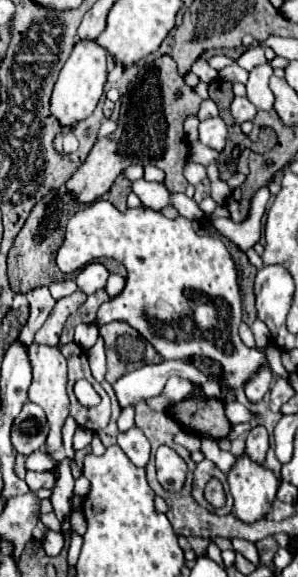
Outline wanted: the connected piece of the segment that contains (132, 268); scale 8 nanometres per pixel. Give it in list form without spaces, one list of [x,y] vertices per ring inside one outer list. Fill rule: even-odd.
[[[95,201],[79,209],[69,219],[65,241],[57,251],[57,267],[63,273],[71,273],[73,269],[81,269],[97,257],[117,257],[117,261],[127,267],[127,283],[123,293],[99,307],[99,325],[105,325],[109,321],[125,321],[147,341],[151,341],[151,345],[163,359],[207,355],[215,359],[223,369],[221,377],[213,377],[183,361],[143,365],[123,375],[113,385],[121,407],[135,405],[159,395],[165,381],[173,375],[187,377],[189,381],[195,381],[195,385],[202,386],[207,381],[217,381],[227,389],[237,389],[243,387],[261,367],[269,365],[263,349],[247,347],[239,339],[242,299],[237,285],[235,263],[227,247],[219,239],[209,235],[195,237],[189,219],[167,219],[165,215],[147,207],[127,209],[125,213],[119,213],[109,201]]]

